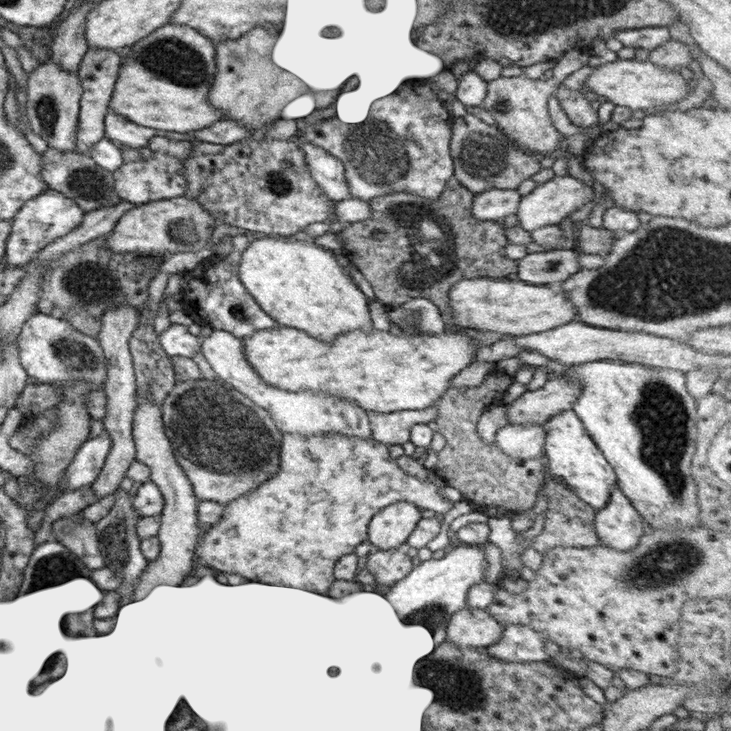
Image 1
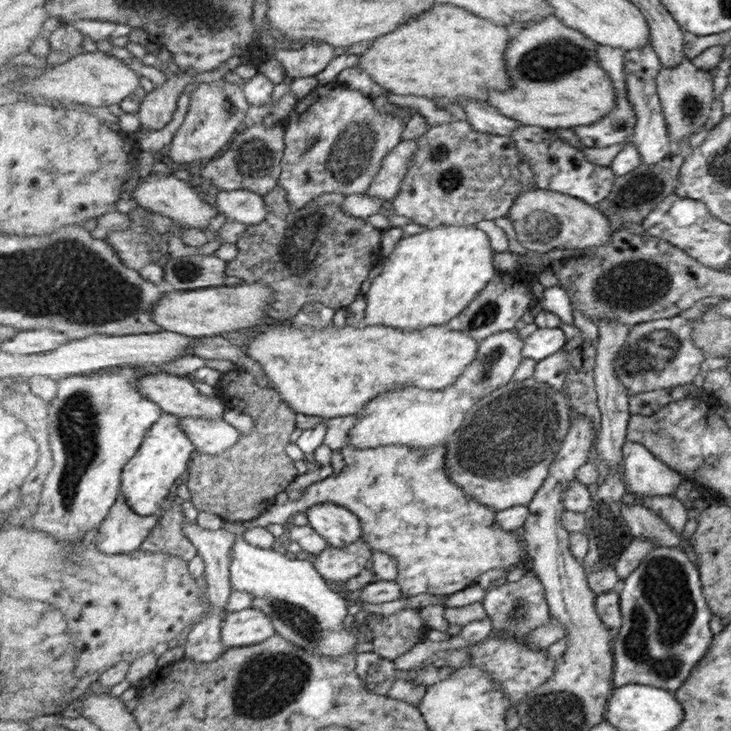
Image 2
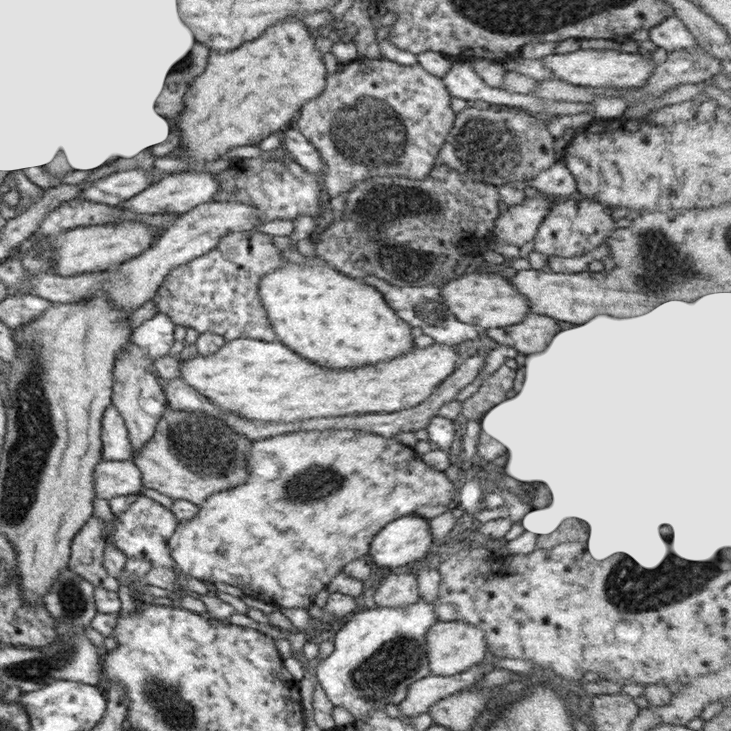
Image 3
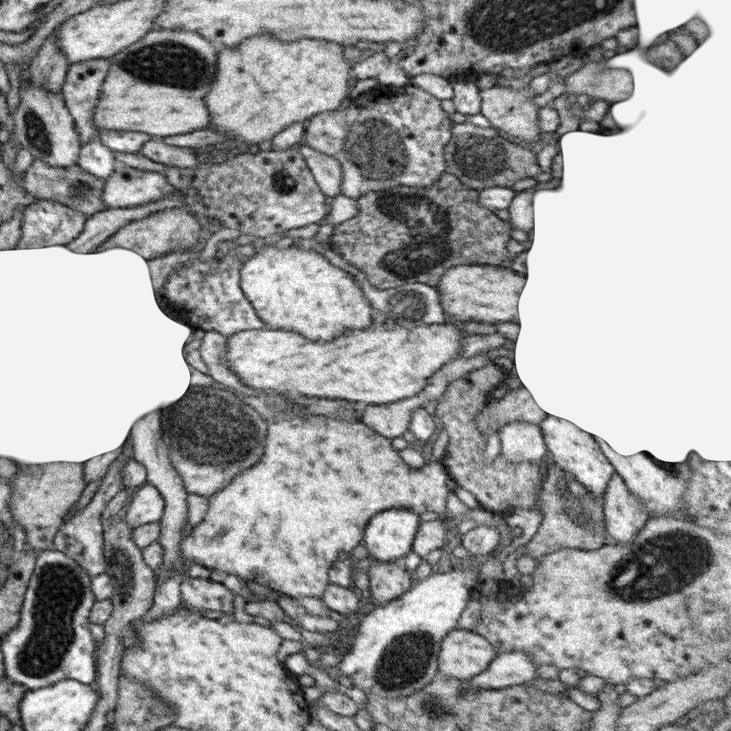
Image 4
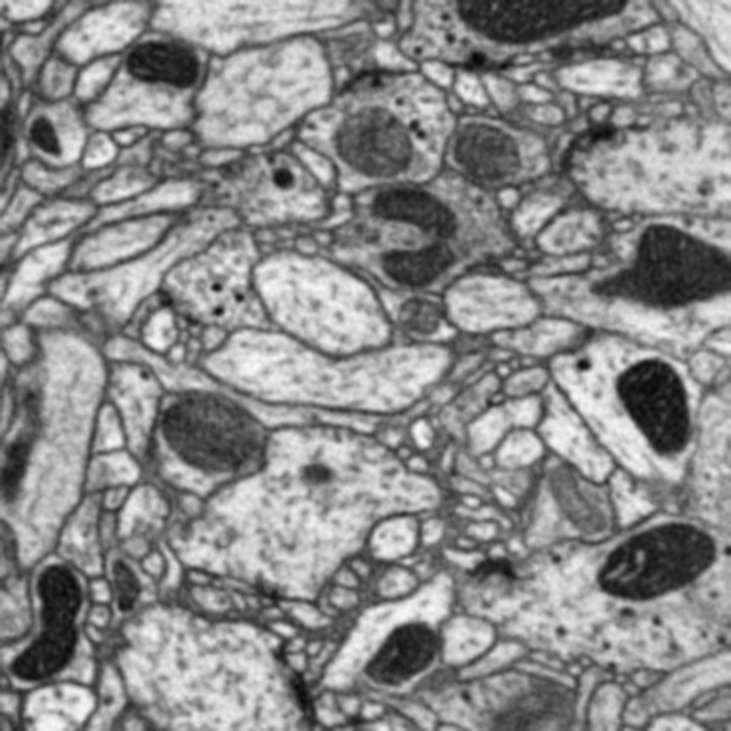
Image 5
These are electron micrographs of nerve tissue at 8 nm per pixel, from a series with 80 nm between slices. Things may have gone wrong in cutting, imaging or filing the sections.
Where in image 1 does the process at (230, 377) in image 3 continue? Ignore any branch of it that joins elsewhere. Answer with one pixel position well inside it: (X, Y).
(379, 372)

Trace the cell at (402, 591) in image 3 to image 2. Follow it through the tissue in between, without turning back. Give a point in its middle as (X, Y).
(340, 564)

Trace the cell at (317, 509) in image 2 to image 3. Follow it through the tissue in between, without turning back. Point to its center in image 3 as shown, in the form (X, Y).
(400, 542)

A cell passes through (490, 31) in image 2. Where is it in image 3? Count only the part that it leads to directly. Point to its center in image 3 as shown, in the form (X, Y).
(259, 86)

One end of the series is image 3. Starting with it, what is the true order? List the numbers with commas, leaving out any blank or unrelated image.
3, 5, 4, 1, 2

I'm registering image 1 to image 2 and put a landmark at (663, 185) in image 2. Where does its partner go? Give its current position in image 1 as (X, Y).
(68, 182)

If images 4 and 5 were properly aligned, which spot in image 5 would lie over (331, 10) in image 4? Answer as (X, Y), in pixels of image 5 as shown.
(320, 4)

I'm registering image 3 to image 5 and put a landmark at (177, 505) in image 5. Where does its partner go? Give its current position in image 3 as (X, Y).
(177, 517)

